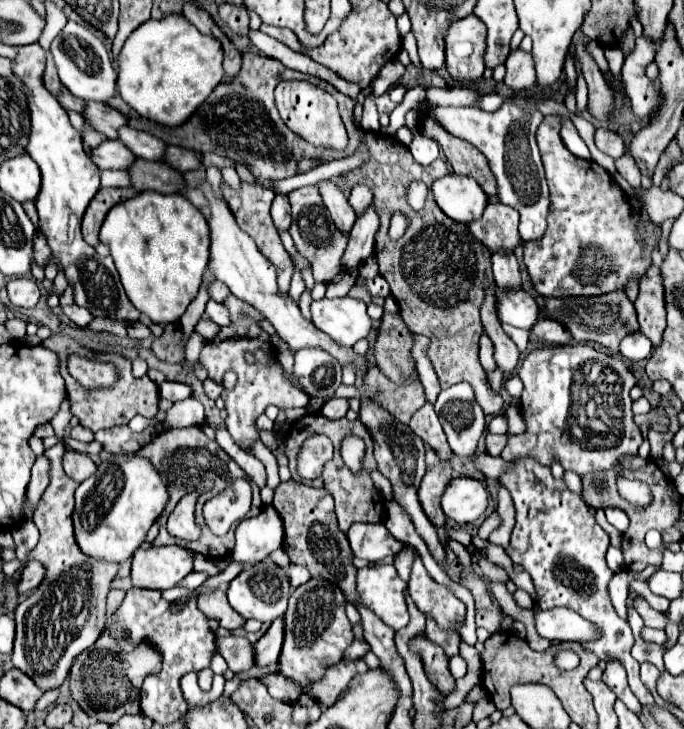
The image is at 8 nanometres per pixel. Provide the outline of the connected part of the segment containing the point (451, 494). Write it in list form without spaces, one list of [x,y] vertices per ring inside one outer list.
[[[452,478],[442,494],[442,510],[444,516],[462,526],[478,520],[488,506],[486,488],[474,478]]]

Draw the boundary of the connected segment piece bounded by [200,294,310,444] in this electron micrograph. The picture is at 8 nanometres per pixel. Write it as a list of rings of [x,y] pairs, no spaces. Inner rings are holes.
[[[228,296],[224,300],[224,306],[228,308],[230,314],[230,326],[220,328],[220,332],[208,340],[200,352],[200,364],[206,368],[208,378],[222,384],[224,374],[228,370],[234,370],[238,376],[238,382],[232,390],[224,388],[222,398],[226,402],[226,410],[228,410],[228,418],[226,418],[226,426],[228,432],[232,434],[232,438],[238,444],[250,444],[254,438],[258,438],[258,430],[254,426],[254,420],[266,410],[266,406],[274,404],[280,410],[284,408],[306,408],[310,402],[310,396],[304,394],[302,390],[294,388],[290,382],[286,382],[284,378],[284,370],[282,366],[278,366],[278,354],[272,346],[270,336],[260,328],[260,322],[264,320],[264,316],[254,310],[250,304],[242,302],[236,296]],[[240,312],[246,312],[248,318],[242,320]],[[246,354],[254,356],[254,362],[248,364],[246,362]]]

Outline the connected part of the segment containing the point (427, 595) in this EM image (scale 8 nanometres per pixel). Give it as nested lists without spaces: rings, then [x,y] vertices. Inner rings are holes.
[[[412,564],[408,590],[418,610],[424,616],[432,616],[440,628],[452,630],[452,624],[464,622],[466,606],[446,586],[436,584],[420,564]]]

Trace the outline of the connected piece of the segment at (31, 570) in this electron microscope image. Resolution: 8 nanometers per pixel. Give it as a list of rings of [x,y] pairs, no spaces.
[[[30,560],[20,574],[20,582],[18,582],[20,594],[38,588],[42,584],[42,578],[44,578],[44,566],[36,564],[36,560]]]

